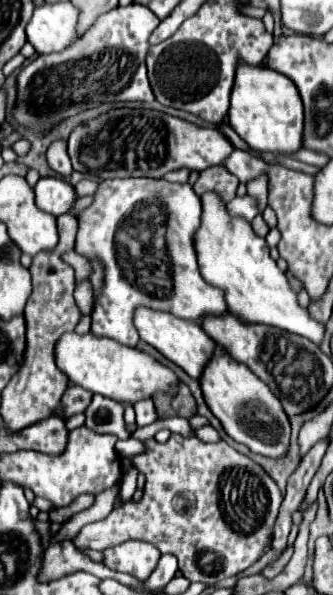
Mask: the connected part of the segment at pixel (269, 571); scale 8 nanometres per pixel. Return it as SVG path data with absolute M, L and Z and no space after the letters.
M293 546L287 548L281 557L274 563L266 566L261 571L261 574L266 578L274 578L274 576L277 576L284 569L284 566L286 566L286 564L289 562L291 556L293 555L293 552Z

